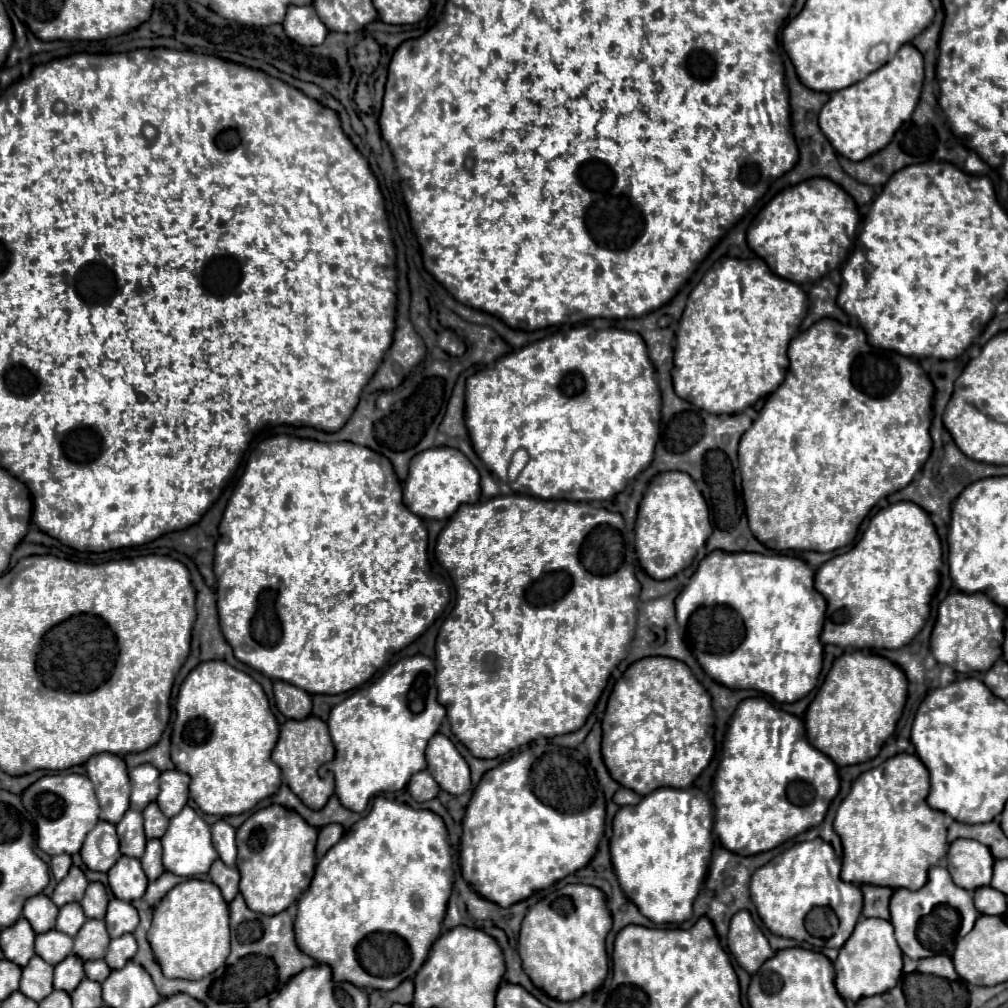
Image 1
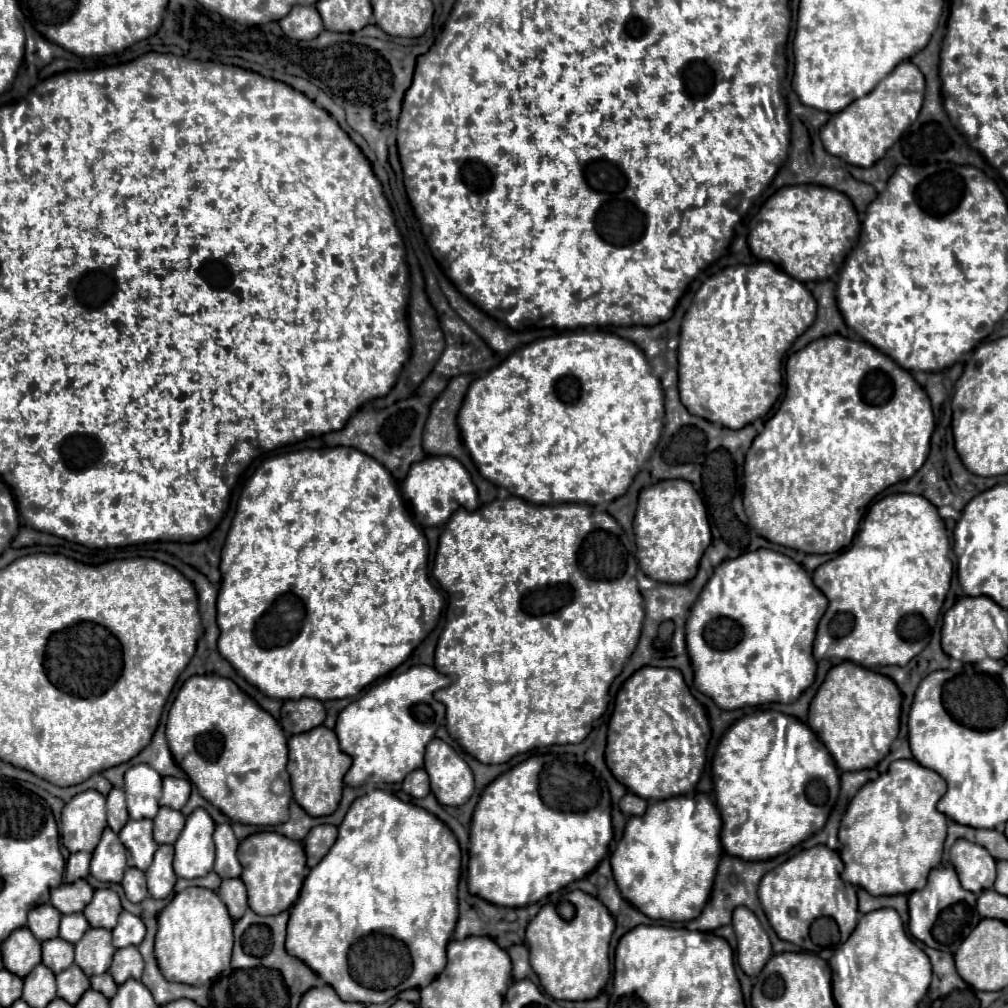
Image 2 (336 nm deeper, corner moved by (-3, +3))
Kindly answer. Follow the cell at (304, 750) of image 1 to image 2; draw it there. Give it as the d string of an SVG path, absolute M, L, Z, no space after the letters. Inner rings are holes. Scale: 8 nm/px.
M323 725L301 735L293 735L289 739L287 771L291 775L293 799L299 807L305 809L305 813L313 817L325 817L337 809L343 793L343 775L347 773L349 767L351 767L351 757L339 749L335 731Z

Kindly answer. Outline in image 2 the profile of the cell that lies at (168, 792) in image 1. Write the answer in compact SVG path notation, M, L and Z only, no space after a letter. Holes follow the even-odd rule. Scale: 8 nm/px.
M163 777L163 795L159 805L171 807L171 809L181 809L191 793L191 783L187 779L179 777Z

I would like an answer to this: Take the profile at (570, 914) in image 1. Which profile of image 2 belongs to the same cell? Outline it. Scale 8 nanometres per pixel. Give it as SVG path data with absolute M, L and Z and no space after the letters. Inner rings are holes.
M583 891L567 893L565 901L575 909L575 915L571 919L563 919L557 907L551 903L543 905L541 911L531 919L525 933L531 967L537 973L545 993L549 993L551 997L567 1001L595 999L611 977L609 941L615 931L615 921L599 899Z

